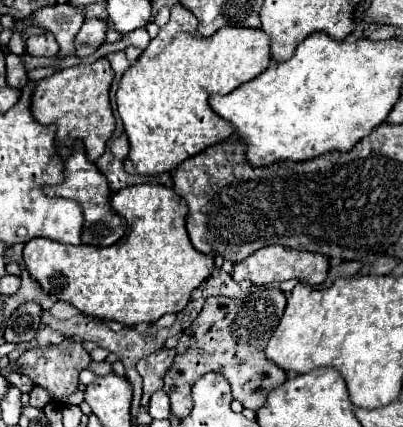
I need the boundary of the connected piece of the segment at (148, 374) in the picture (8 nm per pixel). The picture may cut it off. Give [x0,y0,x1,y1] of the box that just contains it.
[138,349,176,409]

